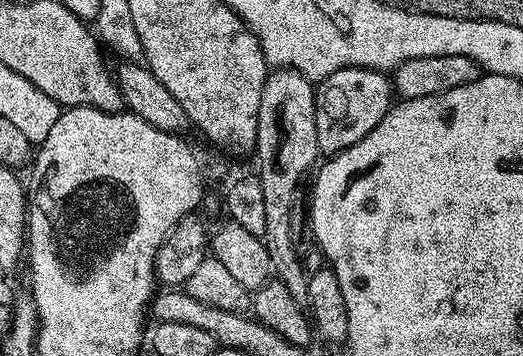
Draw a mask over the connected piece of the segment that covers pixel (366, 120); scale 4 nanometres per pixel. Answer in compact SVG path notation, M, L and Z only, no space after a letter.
M363 66L340 68L340 72L332 72L332 76L317 83L314 103L316 144L323 155L333 156L344 152L344 148L352 148L356 140L364 140L364 136L380 124L392 105L392 82L380 70L369 70Z

